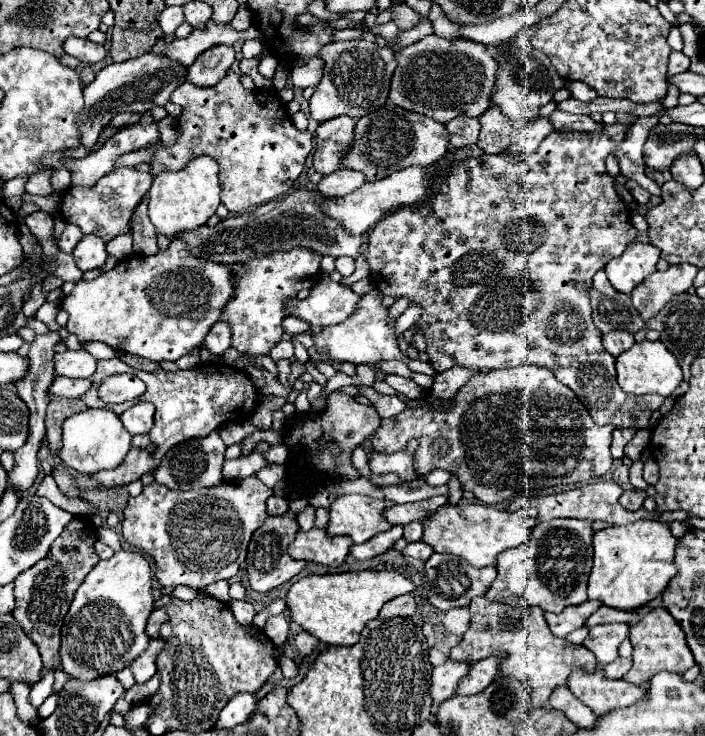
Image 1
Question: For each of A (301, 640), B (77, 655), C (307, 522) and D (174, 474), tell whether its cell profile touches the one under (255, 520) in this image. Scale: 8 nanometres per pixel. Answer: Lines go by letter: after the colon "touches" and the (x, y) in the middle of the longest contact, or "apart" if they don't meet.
A: apart
B: touches (144, 554)
C: apart
D: touches (187, 489)

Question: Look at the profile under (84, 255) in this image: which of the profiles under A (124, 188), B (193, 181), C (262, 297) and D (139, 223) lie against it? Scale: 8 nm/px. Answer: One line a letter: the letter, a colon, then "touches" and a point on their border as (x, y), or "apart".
A: touches (96, 235)
B: apart
C: apart
D: apart

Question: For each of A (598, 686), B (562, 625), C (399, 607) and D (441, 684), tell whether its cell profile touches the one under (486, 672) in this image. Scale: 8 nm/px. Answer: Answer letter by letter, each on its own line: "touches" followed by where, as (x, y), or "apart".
A: apart
B: apart
C: apart
D: touches (461, 679)

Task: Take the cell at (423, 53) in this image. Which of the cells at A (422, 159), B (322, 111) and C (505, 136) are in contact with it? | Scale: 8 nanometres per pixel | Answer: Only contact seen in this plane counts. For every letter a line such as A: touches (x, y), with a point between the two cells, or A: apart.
A: touches (416, 112)
B: touches (392, 75)
C: touches (486, 110)

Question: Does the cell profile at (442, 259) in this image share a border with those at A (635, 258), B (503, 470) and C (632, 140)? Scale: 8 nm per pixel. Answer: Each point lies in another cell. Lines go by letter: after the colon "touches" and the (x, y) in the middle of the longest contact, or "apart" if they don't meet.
A: touches (620, 254)
B: touches (560, 383)
C: touches (620, 138)

